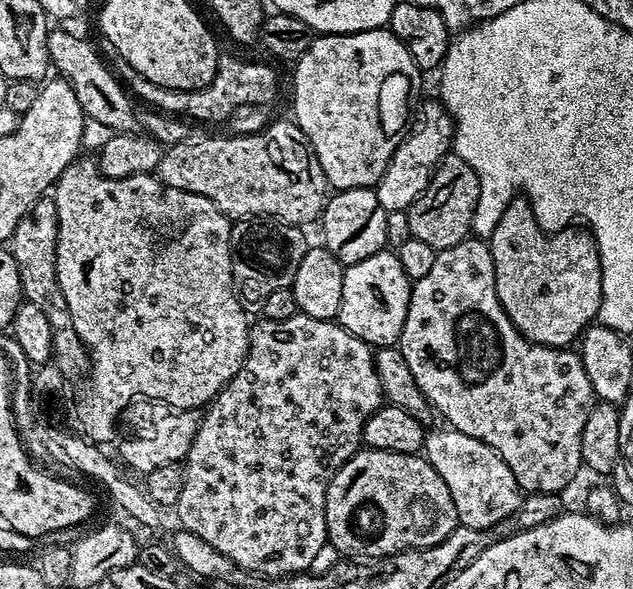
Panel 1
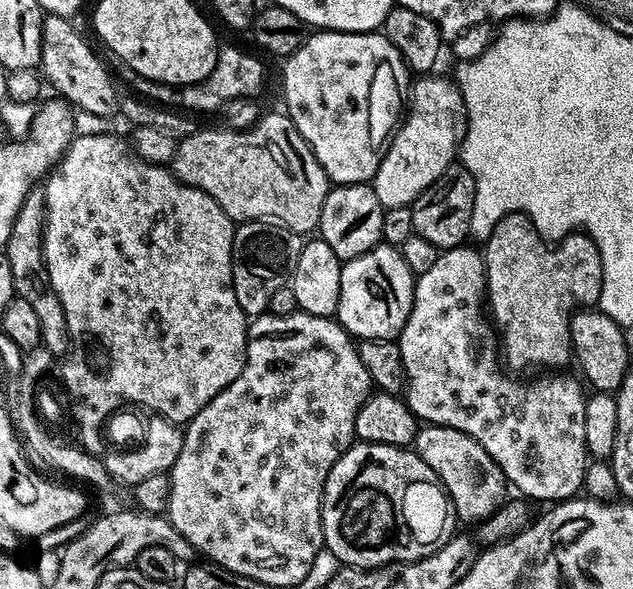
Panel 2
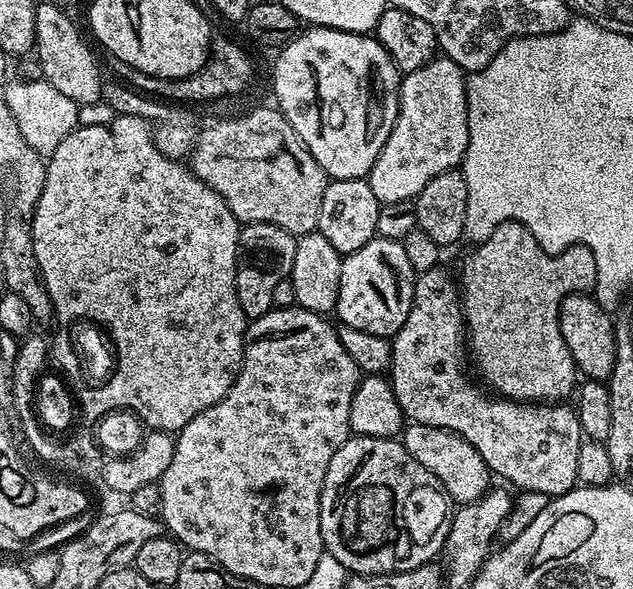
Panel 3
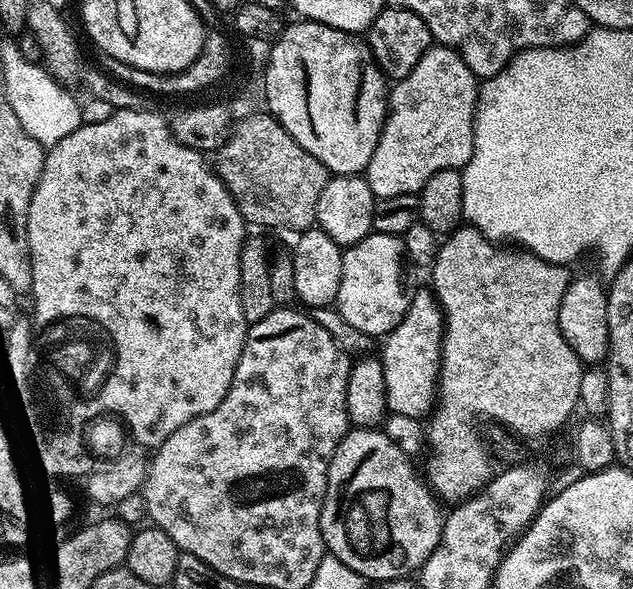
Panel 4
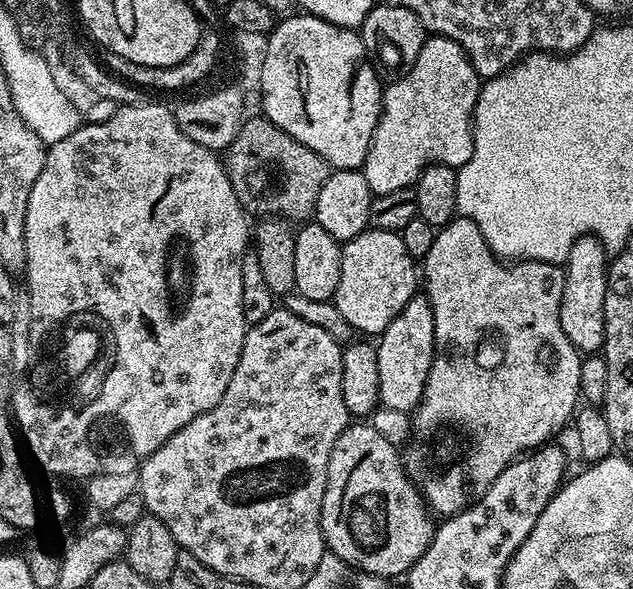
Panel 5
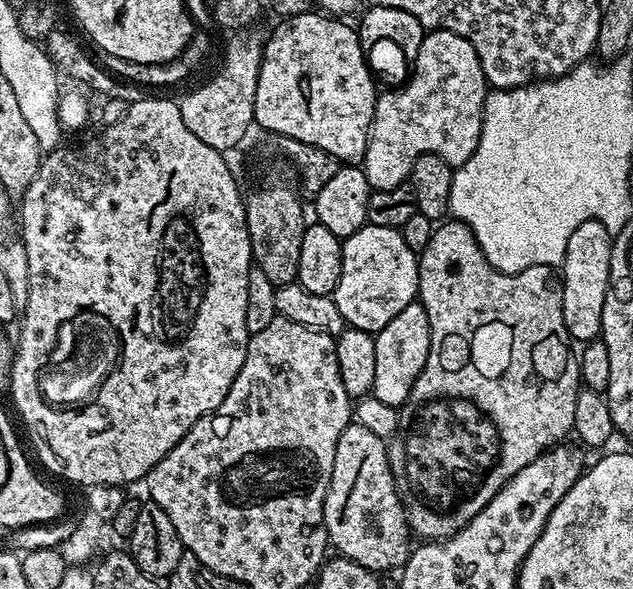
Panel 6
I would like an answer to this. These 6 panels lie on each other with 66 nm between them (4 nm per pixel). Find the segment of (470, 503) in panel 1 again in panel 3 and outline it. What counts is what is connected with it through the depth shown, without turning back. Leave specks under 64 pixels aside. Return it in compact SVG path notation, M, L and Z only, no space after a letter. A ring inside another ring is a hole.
M409 423L402 433L402 443L410 458L422 462L422 466L426 466L430 474L438 477L440 485L457 505L474 502L489 491L490 473L486 462L482 462L482 454L478 454L478 450L474 450L474 446L458 433L425 424Z

